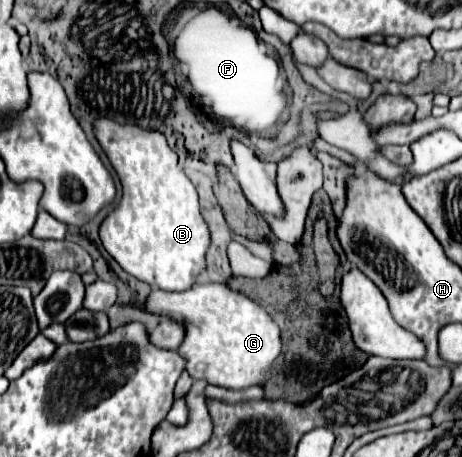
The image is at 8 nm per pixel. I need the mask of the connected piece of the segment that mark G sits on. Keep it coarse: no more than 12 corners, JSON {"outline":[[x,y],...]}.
{"outline":[[225,284],[153,288],[145,312],[185,328],[193,380],[261,386],[271,316]]}

